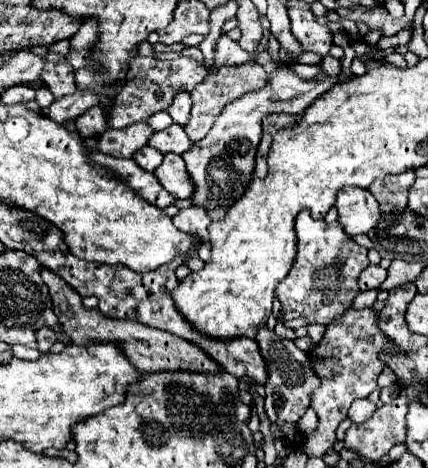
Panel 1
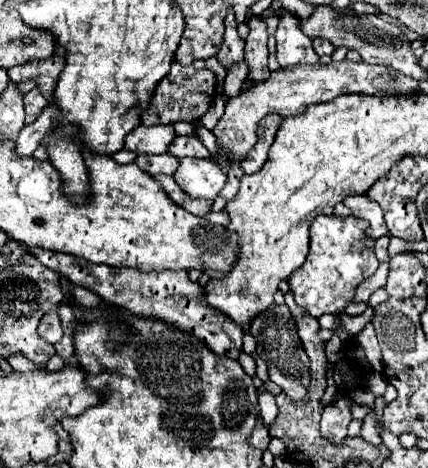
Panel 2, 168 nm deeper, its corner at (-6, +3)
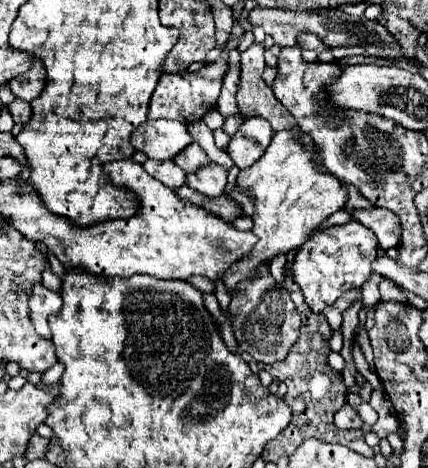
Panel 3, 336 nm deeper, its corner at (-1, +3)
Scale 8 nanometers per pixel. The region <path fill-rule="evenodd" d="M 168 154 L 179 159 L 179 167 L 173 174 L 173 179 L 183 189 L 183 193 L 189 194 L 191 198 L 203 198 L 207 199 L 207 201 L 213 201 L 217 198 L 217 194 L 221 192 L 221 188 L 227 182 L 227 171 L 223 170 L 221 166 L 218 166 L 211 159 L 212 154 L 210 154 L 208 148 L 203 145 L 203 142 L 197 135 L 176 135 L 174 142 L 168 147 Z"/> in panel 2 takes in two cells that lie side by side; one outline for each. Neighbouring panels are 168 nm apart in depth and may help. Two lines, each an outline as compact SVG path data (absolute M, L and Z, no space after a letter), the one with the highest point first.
M176 135L174 142L168 147L168 154L178 159L185 157L210 159L212 157L208 148L203 145L203 142L197 135Z
M185 157L179 159L178 170L173 174L175 183L191 198L213 201L227 182L227 171L214 160Z

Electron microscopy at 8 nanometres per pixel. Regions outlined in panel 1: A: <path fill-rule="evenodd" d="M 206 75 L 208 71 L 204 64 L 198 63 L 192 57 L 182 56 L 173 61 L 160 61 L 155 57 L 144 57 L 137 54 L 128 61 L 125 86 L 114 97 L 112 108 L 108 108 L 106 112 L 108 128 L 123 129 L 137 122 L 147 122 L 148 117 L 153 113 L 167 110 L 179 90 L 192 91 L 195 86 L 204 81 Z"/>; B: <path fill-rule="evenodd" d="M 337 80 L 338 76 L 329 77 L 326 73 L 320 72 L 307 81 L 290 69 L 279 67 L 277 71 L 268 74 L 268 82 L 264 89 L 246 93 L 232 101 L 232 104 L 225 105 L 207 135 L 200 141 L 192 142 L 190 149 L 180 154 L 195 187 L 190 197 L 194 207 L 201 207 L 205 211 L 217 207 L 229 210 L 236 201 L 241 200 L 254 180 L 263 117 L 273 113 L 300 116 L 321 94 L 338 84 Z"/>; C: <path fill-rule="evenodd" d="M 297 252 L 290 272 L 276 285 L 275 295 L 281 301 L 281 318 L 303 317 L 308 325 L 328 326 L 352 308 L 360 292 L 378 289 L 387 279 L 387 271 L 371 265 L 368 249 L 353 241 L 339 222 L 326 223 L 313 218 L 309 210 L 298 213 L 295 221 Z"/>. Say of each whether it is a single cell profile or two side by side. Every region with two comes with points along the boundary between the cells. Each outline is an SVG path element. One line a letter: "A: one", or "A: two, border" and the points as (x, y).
A: one
B: one
C: two, border (369, 263), (358, 275), (357, 284), (360, 291)

